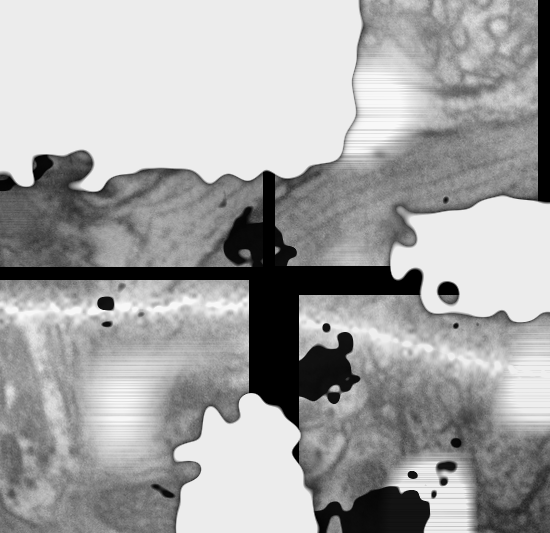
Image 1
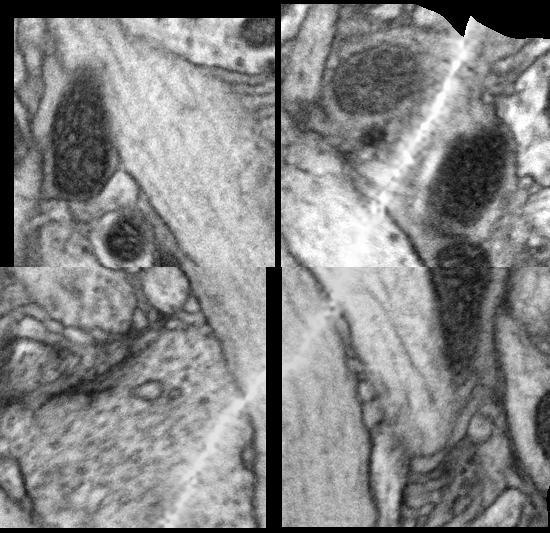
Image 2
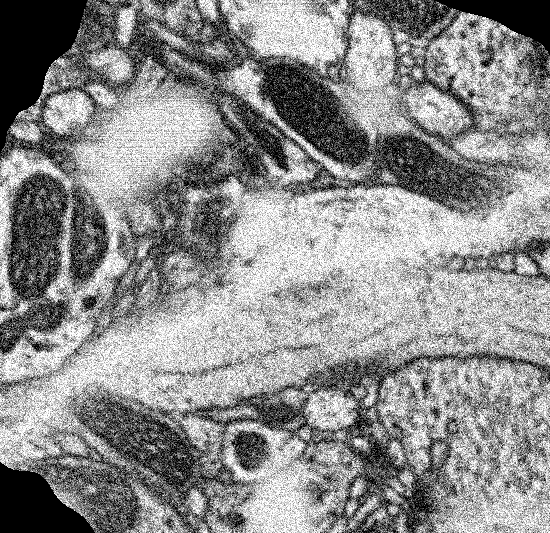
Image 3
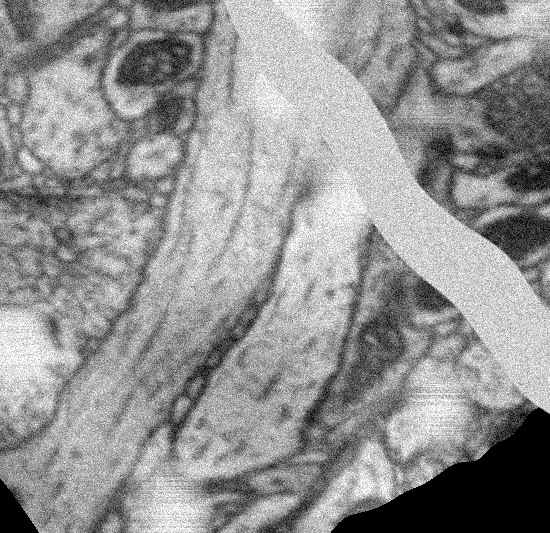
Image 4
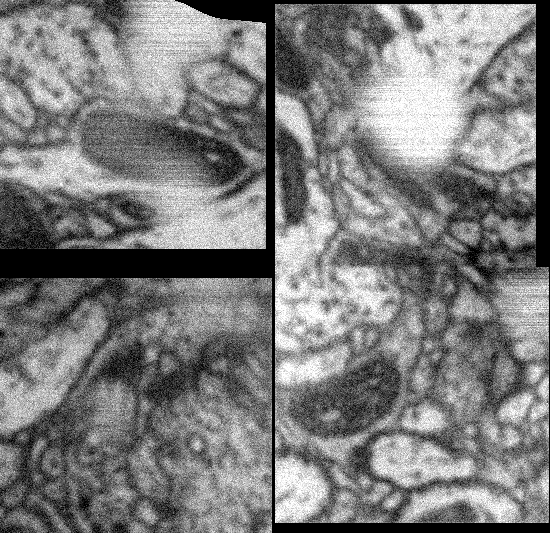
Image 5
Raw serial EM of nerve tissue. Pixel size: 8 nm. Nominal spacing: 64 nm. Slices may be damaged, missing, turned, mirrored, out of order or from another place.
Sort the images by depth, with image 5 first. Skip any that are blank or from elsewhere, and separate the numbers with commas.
5, 1, 3, 2, 4

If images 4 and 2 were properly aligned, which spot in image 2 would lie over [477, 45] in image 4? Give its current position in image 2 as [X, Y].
[290, 52]

